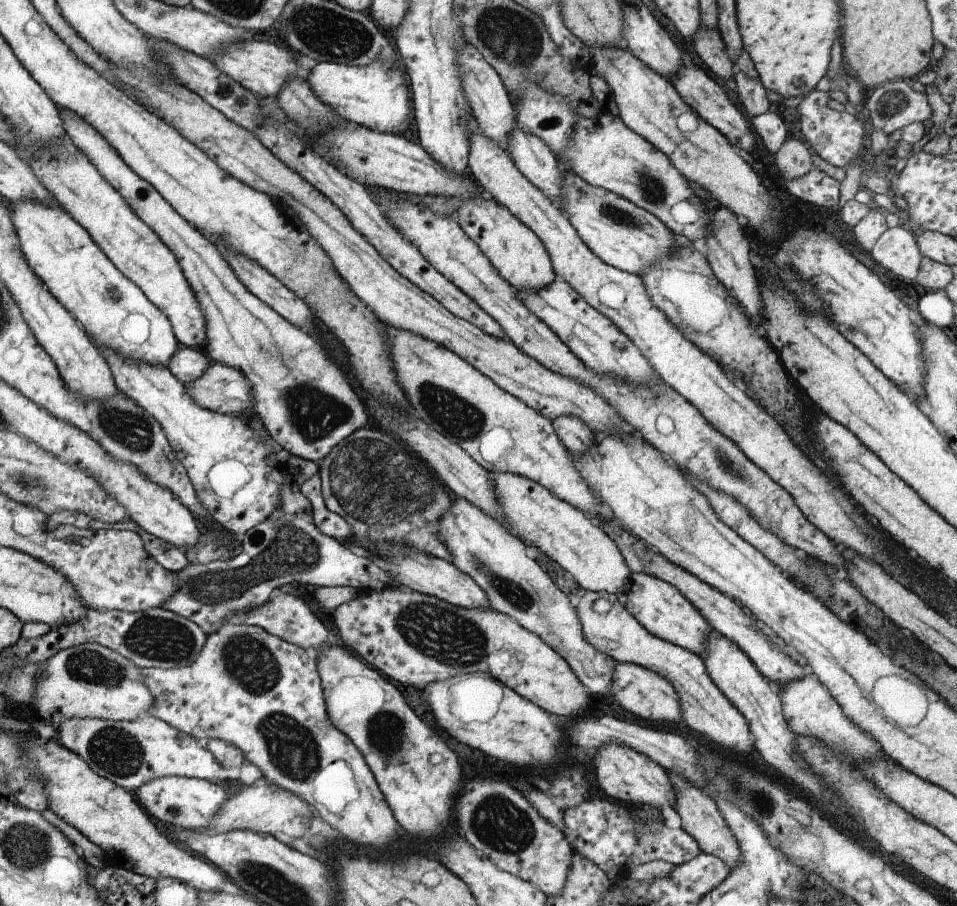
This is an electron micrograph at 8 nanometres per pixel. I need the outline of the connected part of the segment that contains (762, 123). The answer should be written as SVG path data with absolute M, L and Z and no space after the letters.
M774 112L756 116L752 128L760 141L761 148L766 148L775 155L780 146L790 138L784 120Z

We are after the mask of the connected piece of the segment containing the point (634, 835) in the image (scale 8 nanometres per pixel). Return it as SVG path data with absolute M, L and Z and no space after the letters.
M588 800L578 804L575 808L566 808L564 813L564 836L566 840L572 844L573 850L578 852L580 856L588 858L600 868L607 872L613 866L618 867L619 878L629 877L630 870L636 866L646 864L648 862L668 862L672 865L680 865L692 858L696 858L701 852L696 840L687 834L682 828L670 828L665 823L660 826L650 826L644 824L640 820L636 820L632 816L632 811L628 806L610 802L610 800Z

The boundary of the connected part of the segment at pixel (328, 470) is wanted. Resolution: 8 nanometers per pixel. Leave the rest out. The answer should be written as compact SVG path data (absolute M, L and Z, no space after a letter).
M362 428L348 436L318 466L326 506L352 526L352 540L357 547L375 557L380 544L400 544L452 562L438 534L440 518L452 508L453 495L420 454L404 444L396 432L388 432L388 428Z

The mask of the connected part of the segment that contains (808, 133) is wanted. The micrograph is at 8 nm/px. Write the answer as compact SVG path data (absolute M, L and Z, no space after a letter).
M814 90L808 93L808 96L798 104L797 110L800 114L800 138L811 147L811 151L816 152L822 160L828 162L834 167L843 168L846 164L858 161L858 151L862 149L864 126L855 116L845 112L836 112L828 107L828 102L832 100L828 92L818 92Z

